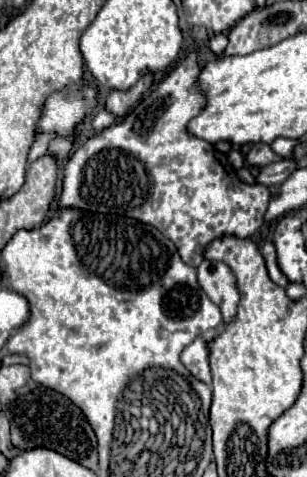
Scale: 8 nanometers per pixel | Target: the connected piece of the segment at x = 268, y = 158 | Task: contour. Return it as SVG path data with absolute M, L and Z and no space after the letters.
M253 145L251 151L247 153L247 163L253 165L253 167L263 167L263 165L269 165L269 163L275 163L275 161L281 161L283 157L277 155L269 145Z

